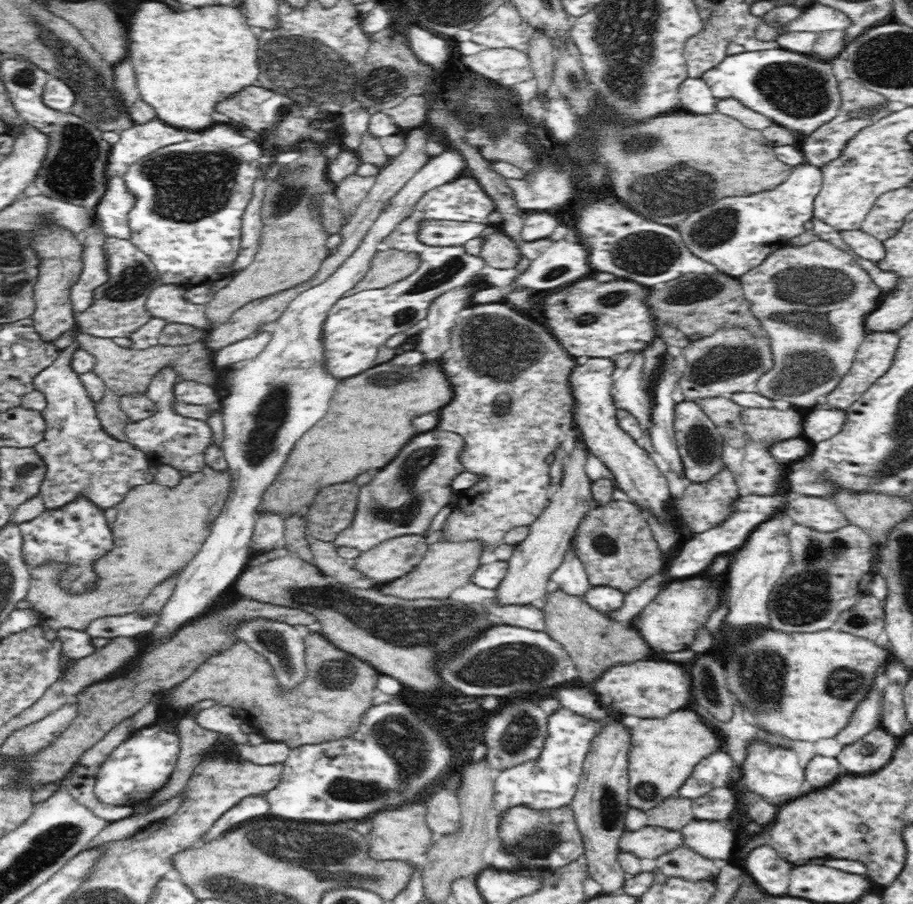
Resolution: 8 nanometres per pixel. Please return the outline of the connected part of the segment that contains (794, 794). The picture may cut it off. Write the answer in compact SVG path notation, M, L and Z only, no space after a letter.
M760 742L753 743L743 762L743 777L740 784L746 793L760 795L764 801L778 806L804 796L802 784L805 781L805 769L798 763L798 756L794 751L784 747L770 747Z

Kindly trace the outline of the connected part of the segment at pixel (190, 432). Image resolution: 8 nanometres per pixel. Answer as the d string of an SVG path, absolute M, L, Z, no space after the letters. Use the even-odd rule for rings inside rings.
M164 367L152 378L146 393L158 411L148 418L129 423L125 436L129 444L147 454L151 464L164 463L178 471L200 472L205 467L206 450L213 444L212 429L206 421L186 418L173 409L176 377L177 374L170 367Z

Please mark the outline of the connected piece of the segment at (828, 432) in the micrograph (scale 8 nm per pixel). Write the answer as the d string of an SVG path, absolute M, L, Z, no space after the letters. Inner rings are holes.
M825 405L812 410L806 419L803 419L804 432L810 442L822 442L838 434L847 419L847 411L831 408Z

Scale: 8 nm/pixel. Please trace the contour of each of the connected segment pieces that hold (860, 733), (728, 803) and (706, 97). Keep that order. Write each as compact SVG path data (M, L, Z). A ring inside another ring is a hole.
M871 688L870 694L864 696L860 706L853 712L848 726L844 727L835 737L843 747L864 738L874 729L881 728L880 708L878 708L878 692Z
M730 786L712 789L704 796L701 796L697 799L693 799L692 810L694 813L694 819L731 821L732 815L734 814L734 808L736 808L737 801L737 795Z
M688 78L680 84L679 104L683 112L700 112L709 115L716 112L717 98L712 95L710 88L701 78Z

